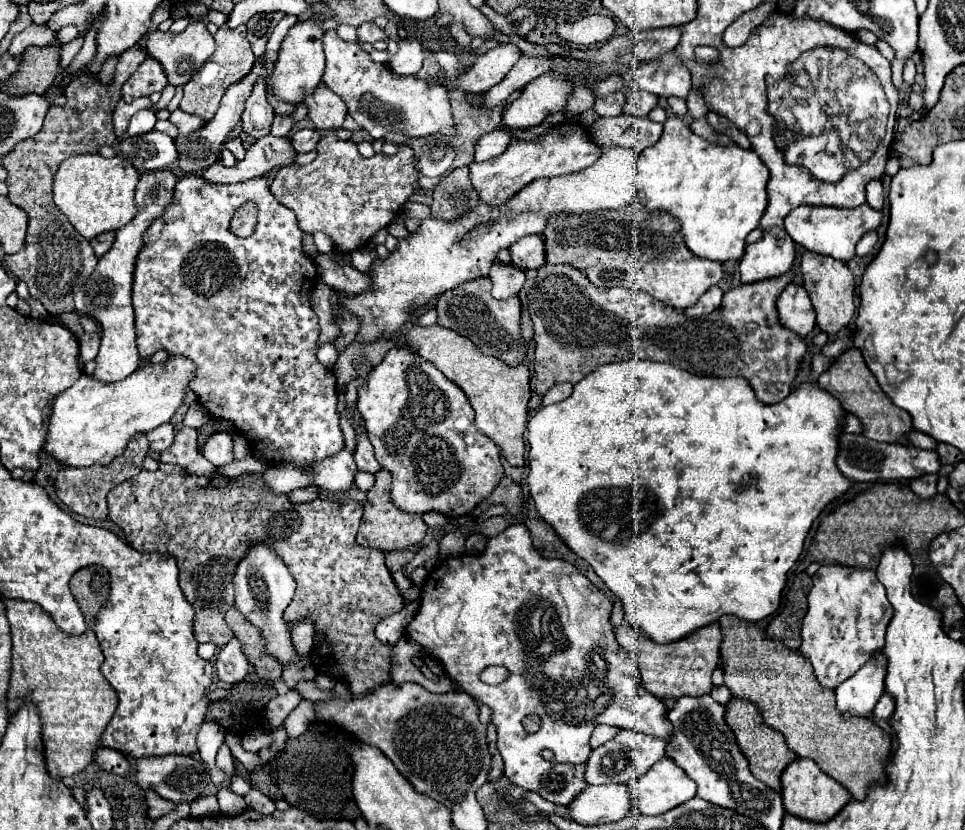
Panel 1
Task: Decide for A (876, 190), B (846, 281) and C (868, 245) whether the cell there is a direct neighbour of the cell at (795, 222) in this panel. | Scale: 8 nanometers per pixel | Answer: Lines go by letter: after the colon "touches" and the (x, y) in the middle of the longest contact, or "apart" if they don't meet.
A: touches (873, 207)
B: touches (827, 255)
C: touches (861, 237)

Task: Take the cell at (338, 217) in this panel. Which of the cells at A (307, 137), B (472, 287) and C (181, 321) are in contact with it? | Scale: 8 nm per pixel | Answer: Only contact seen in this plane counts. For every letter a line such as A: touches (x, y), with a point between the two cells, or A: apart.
A: touches (319, 140)
B: apart
C: touches (285, 207)

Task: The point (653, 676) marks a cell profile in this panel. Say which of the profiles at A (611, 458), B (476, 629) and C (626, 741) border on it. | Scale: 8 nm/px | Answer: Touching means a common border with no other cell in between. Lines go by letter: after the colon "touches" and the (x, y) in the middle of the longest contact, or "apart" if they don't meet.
A: touches (668, 641)
B: touches (637, 668)
C: apart

